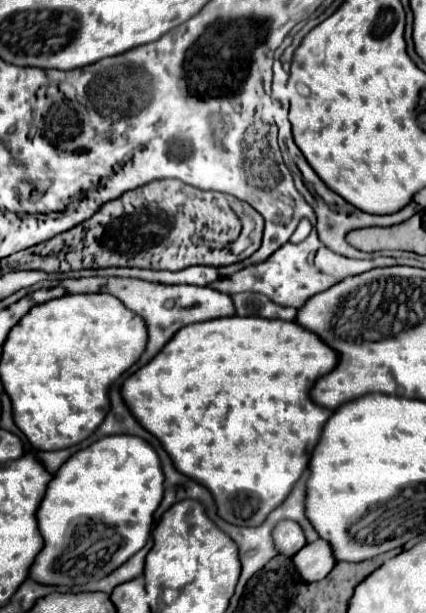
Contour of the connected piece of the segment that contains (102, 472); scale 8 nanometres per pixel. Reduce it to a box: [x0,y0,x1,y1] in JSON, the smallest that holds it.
[29,435,163,587]

